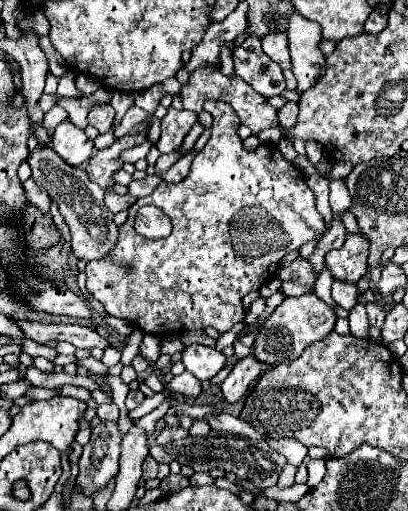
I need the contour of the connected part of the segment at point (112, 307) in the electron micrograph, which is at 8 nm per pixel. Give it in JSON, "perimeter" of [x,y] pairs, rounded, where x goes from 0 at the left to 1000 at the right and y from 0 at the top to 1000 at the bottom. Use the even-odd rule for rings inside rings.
{"perimeter":[[[510,196],[500,204],[500,215],[510,215],[525,231],[520,239],[520,266],[510,274],[510,282],[480,301],[471,325],[466,325],[466,341],[436,356],[436,360],[422,360],[422,356],[392,356],[377,376],[368,384],[353,384],[353,387],[338,387],[319,407],[319,423],[309,431],[304,442],[294,442],[294,462],[289,462],[289,474],[284,481],[260,497],[260,505],[245,505],[245,509],[225,509],[211,517],[211,540],[216,540],[216,552],[211,552],[211,564],[216,571],[255,599],[255,607],[284,622],[299,622],[299,626],[314,626],[314,630],[328,630],[338,634],[353,650],[363,654],[382,654],[382,658],[397,658],[407,650],[441,650],[441,646],[495,646],[505,638],[520,638],[529,642],[534,650],[554,650],[564,642],[574,642],[583,630],[598,630],[603,622],[603,611],[598,611],[598,595],[593,595],[593,583],[618,571],[618,568],[632,568],[647,552],[667,548],[676,540],[676,521],[681,513],[716,489],[730,489],[745,474],[755,470],[770,470],[779,462],[794,458],[794,427],[779,419],[775,403],[770,403],[770,376],[750,364],[750,352],[745,352],[745,341],[716,321],[716,317],[701,317],[686,301],[686,294],[667,282],[637,282],[627,294],[603,294],[593,286],[593,274],[583,270],[583,227],[578,219],[569,215],[564,204],[549,204],[549,200],[534,200],[534,196]],[[353,399],[373,399],[373,403],[387,403],[417,431],[422,431],[422,458],[402,470],[363,470],[343,458],[333,458],[324,434],[338,419],[338,411],[353,403]]]}

